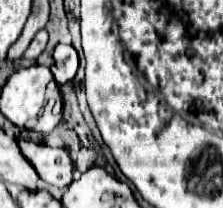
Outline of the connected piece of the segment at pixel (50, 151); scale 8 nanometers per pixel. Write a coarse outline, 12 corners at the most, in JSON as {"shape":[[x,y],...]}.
{"shape":[[18,139],[40,179],[54,187],[72,183],[64,149]]}

